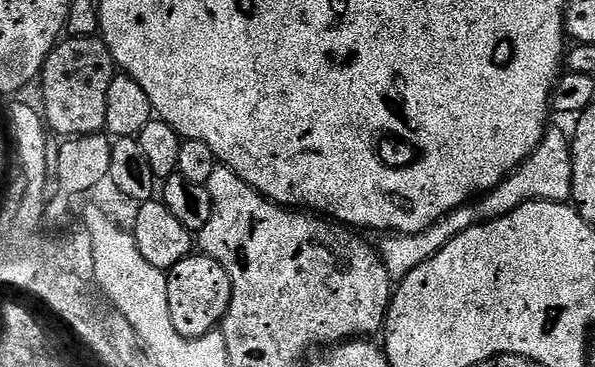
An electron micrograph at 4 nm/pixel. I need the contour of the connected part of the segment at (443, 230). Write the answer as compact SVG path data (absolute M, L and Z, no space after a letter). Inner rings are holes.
M547 127L540 146L536 146L532 155L515 172L510 173L502 183L485 193L473 206L463 206L452 210L448 215L439 218L432 226L428 226L428 230L423 232L413 232L407 236L387 235L383 239L386 241L380 244L380 255L391 281L397 282L403 280L408 274L412 274L412 270L416 270L416 266L428 262L428 258L432 258L444 246L448 246L448 242L452 242L452 238L464 234L464 230L468 230L475 222L494 220L497 216L503 216L516 210L522 204L527 204L529 200L569 201L572 190L570 142L571 137L567 133L565 136L558 128Z

